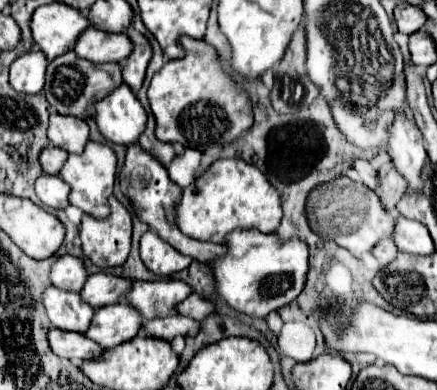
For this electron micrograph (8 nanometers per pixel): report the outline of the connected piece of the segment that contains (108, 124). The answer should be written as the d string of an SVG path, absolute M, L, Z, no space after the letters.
M126 83L118 85L102 103L94 105L94 121L102 137L118 145L132 145L146 129L146 111Z

